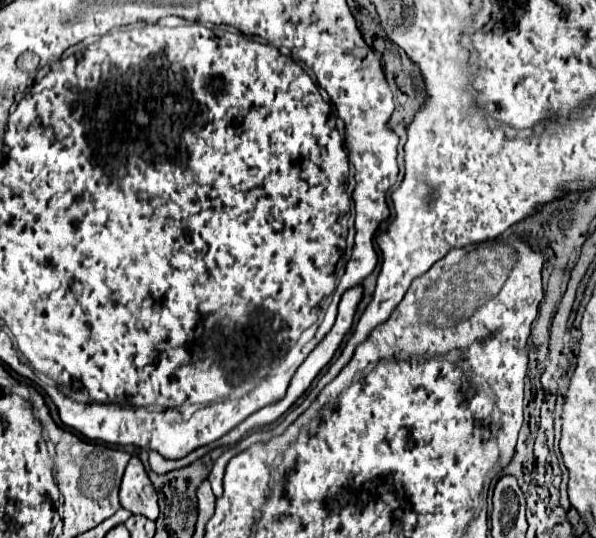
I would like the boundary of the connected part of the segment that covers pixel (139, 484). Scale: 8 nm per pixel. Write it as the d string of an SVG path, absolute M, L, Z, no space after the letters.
M132 456L126 466L120 486L120 504L132 514L142 514L150 520L158 518L158 496L138 456Z

